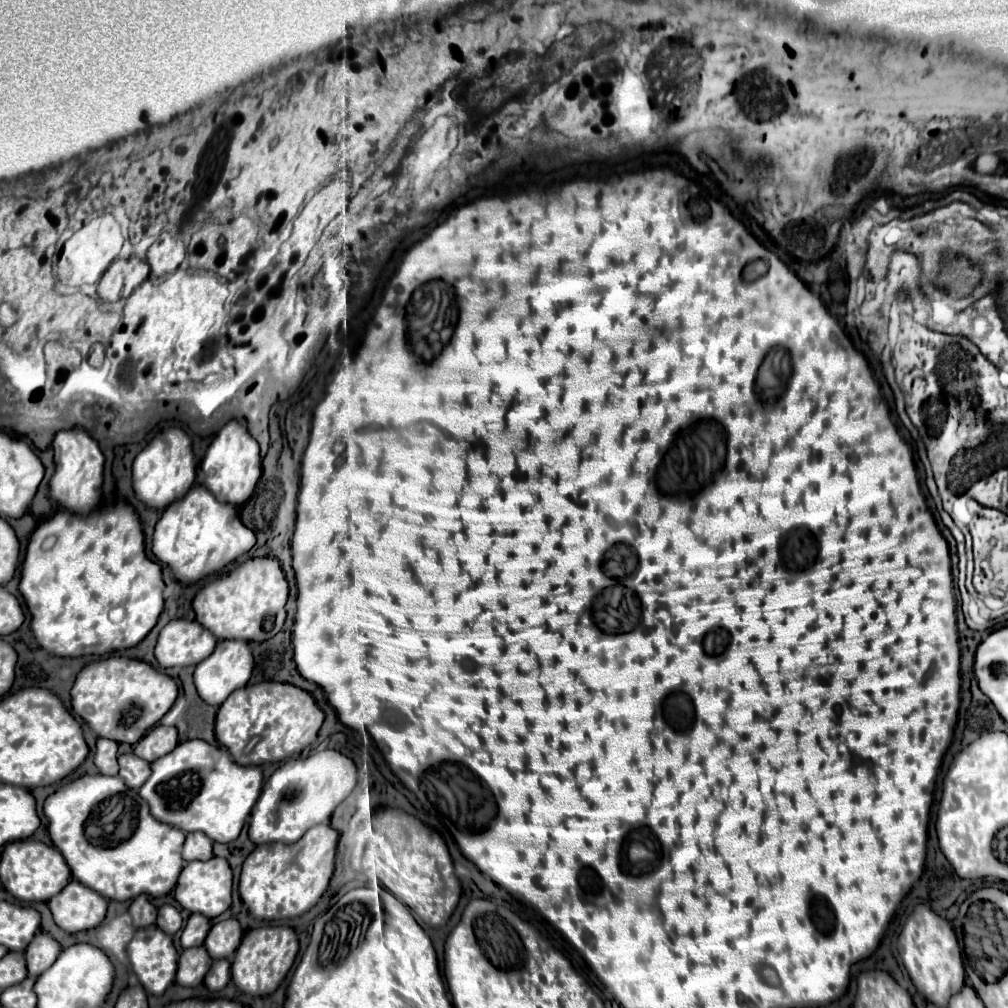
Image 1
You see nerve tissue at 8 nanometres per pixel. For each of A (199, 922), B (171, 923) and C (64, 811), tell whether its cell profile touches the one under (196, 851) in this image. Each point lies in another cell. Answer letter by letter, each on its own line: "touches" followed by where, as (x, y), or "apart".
A: apart
B: apart
C: touches (181, 848)

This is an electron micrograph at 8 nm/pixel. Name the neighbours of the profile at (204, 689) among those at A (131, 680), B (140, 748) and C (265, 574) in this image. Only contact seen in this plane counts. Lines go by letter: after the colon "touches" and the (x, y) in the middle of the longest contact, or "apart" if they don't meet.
A: apart
B: apart
C: touches (235, 638)

